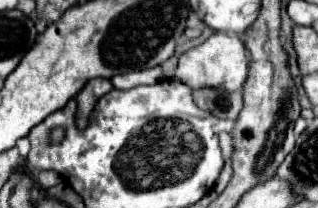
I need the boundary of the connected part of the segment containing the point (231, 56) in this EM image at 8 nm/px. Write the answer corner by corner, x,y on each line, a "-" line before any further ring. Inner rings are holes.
216,32
206,42
190,48
188,52
184,52
180,56
174,78
188,84
190,88
216,86
216,88
226,88
228,92
232,92
232,90
240,90
244,86
246,76
248,76
248,66
250,66
250,56
244,46
244,40
238,36
228,36
228,34

